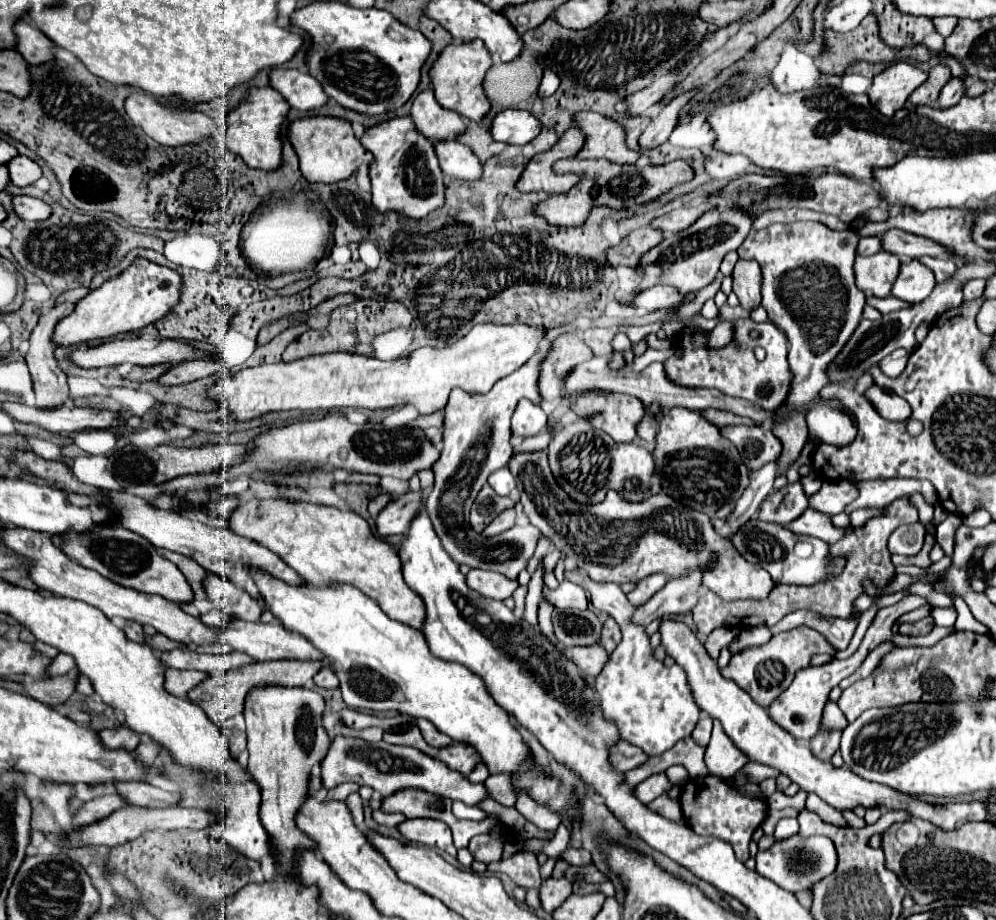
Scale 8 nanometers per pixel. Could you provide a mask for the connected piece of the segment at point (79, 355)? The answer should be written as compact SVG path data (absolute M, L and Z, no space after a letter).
M138 336L138 338L114 338L114 340L98 344L98 346L88 346L84 350L74 350L74 352L68 354L68 358L80 368L98 368L98 366L114 366L114 364L122 364L122 362L140 364L140 366L152 366L152 364L162 364L162 362L180 364L186 358L194 358L194 356L200 356L200 354L204 354L204 352L200 352L192 346L186 346L178 340Z

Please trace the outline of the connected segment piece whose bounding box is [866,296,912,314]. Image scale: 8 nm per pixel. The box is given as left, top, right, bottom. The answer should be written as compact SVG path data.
M888 296L888 298L868 298L866 300L870 306L874 306L878 312L882 312L882 314L890 314L890 312L894 312L894 310L902 310L902 308L910 308L912 304L910 302L904 302L904 300L900 300L900 298L894 298L894 296Z

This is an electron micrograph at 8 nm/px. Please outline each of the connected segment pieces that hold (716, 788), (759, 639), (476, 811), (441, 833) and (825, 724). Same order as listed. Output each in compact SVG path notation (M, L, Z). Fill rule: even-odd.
M716 776L696 778L696 782L690 780L682 788L680 806L682 806L686 822L690 824L690 828L696 834L714 836L714 838L728 842L734 848L734 854L740 862L748 860L748 844L750 844L752 832L762 824L762 820L766 818L766 812L768 812L768 806L764 800L744 798L744 796L736 794L724 780L720 780Z
M756 626L756 628L748 628L748 630L742 630L740 636L736 640L732 640L728 644L728 650L732 654L738 654L740 650L746 650L748 646L758 646L758 644L764 644L772 638L770 630L766 626Z
M454 802L452 804L452 812L458 816L458 818L464 818L464 820L476 820L476 822L480 822L480 820L484 820L488 814L486 812L482 812L478 806L466 806L464 802Z
M408 818L402 824L398 824L396 828L408 842L420 842L426 846L434 846L434 848L446 850L450 856L456 856L456 848L452 844L452 834L450 834L448 826L440 820Z
M828 700L826 706L824 706L824 716L822 716L822 728L824 732L830 732L830 730L844 730L848 726L848 720L844 718L842 710L838 708L836 702Z

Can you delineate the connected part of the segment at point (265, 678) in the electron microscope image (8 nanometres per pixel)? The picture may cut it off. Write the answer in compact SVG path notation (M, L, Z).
M264 660L252 662L248 666L240 666L236 670L228 670L228 674L216 678L208 676L196 688L188 692L188 700L200 704L200 708L208 714L208 718L216 724L226 722L228 718L240 714L244 710L244 696L256 684L280 684L280 686L304 686L320 668L324 660Z

